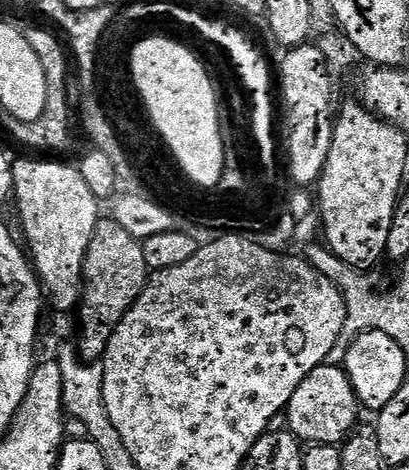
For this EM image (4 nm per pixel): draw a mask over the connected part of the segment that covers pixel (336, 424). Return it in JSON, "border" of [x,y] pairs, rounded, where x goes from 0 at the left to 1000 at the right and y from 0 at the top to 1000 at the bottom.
{"border":[[[787,777],[773,781],[751,802],[741,802],[741,819],[721,828],[702,868],[702,909],[738,945],[834,947],[875,906],[873,874],[878,877],[878,860],[868,845],[868,828],[848,802],[841,779]]]}

